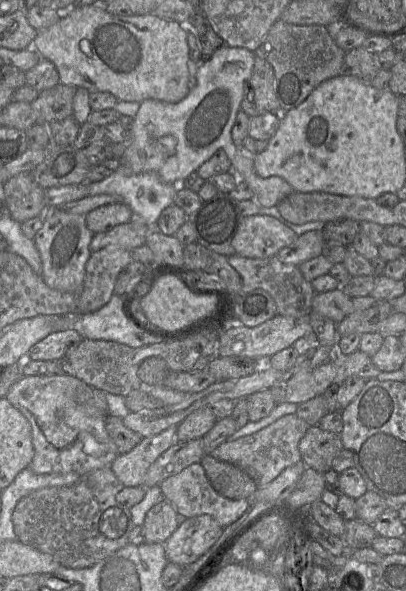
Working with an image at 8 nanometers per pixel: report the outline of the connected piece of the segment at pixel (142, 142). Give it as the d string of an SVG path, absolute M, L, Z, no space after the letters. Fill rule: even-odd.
M223 45L197 67L195 84L183 100L177 103L154 99L142 101L130 132L123 165L134 174L154 172L164 182L180 184L216 151L223 149L232 162L232 171L239 181L244 181L251 188L258 205L266 208L277 206L294 191L293 188L279 176L260 177L254 167L254 156L243 147L238 148L231 135L254 61L254 52Z

